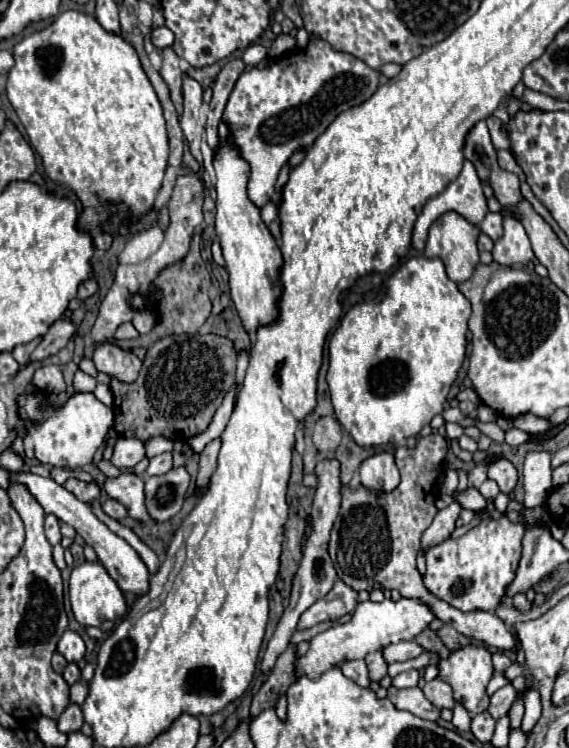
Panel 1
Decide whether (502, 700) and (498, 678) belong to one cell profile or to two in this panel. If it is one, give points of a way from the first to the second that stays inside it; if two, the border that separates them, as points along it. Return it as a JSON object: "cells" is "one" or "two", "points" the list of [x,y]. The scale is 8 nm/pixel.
{"cells":"two","points":[[489,697],[492,697],[498,690],[500,690],[500,688],[503,688],[504,686],[506,686],[506,684],[510,683]]}

